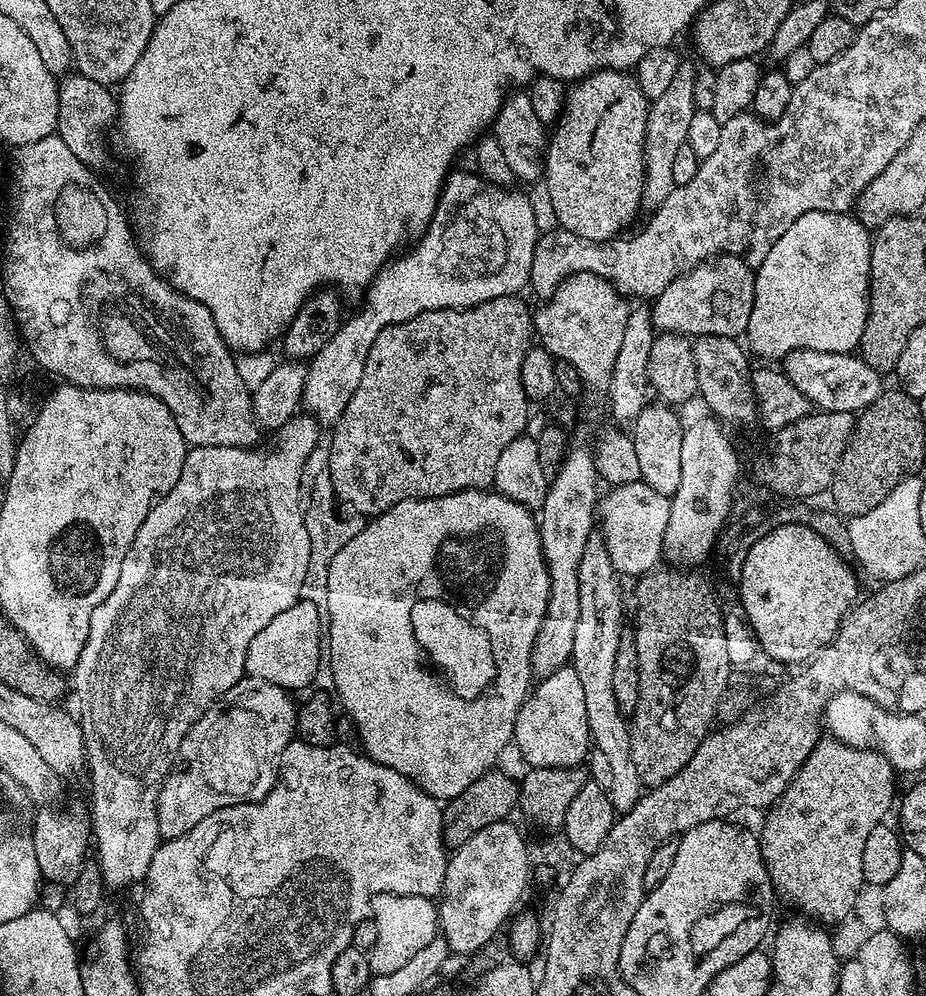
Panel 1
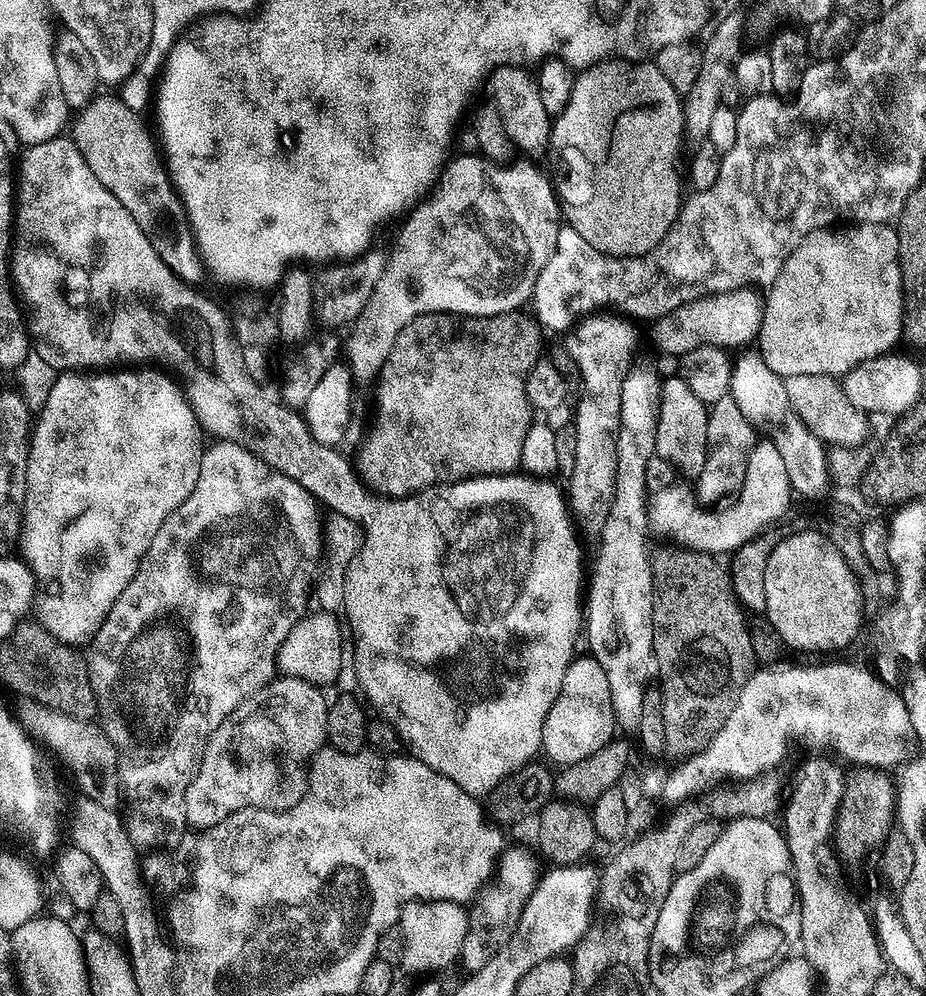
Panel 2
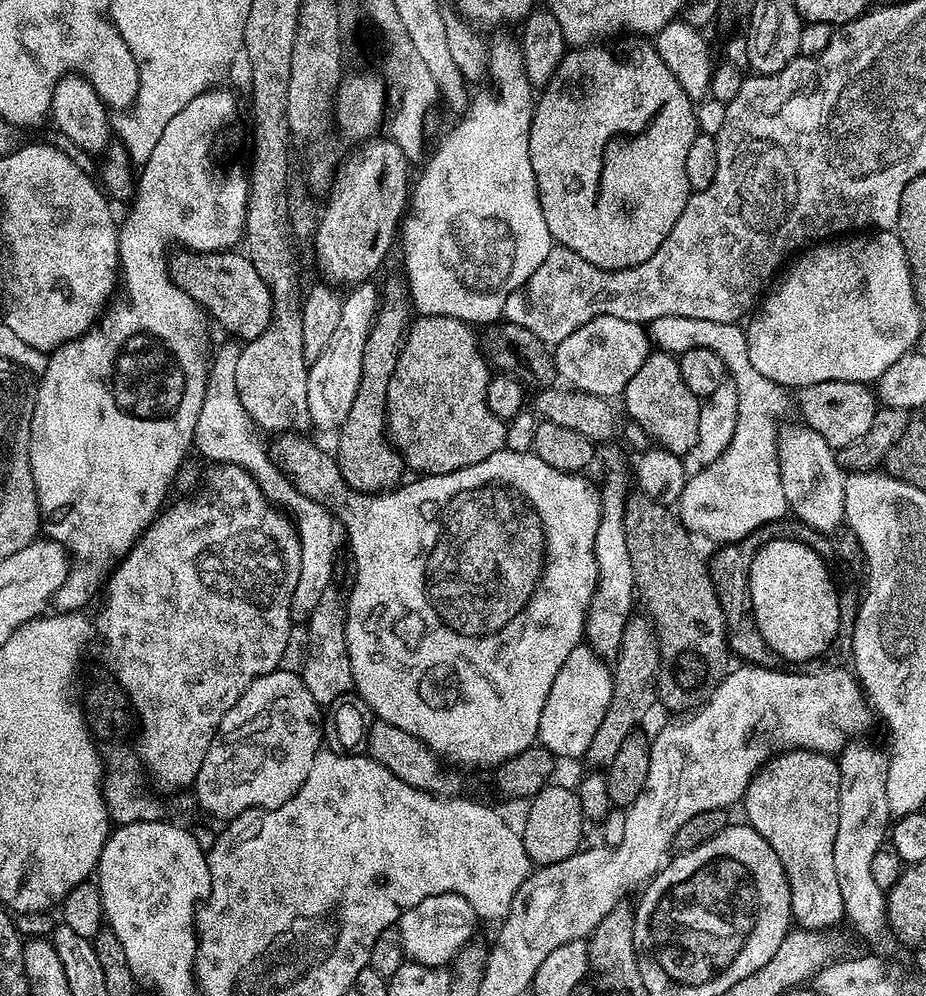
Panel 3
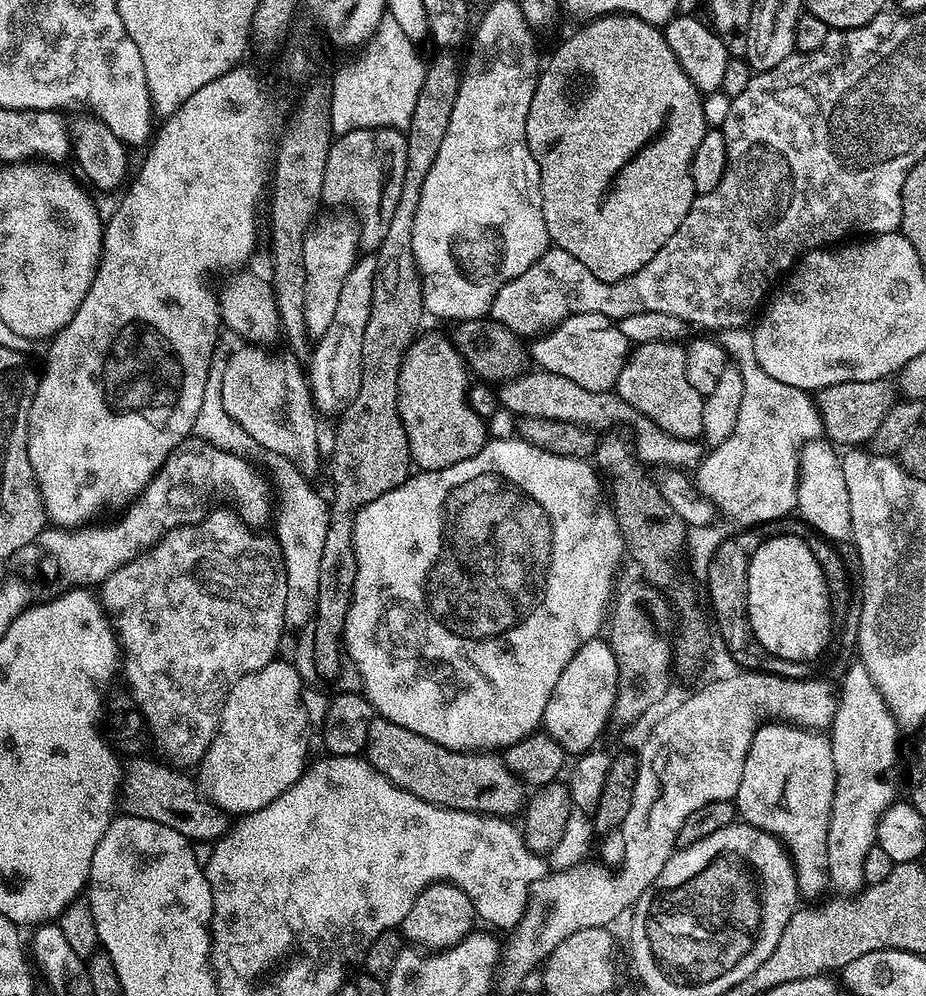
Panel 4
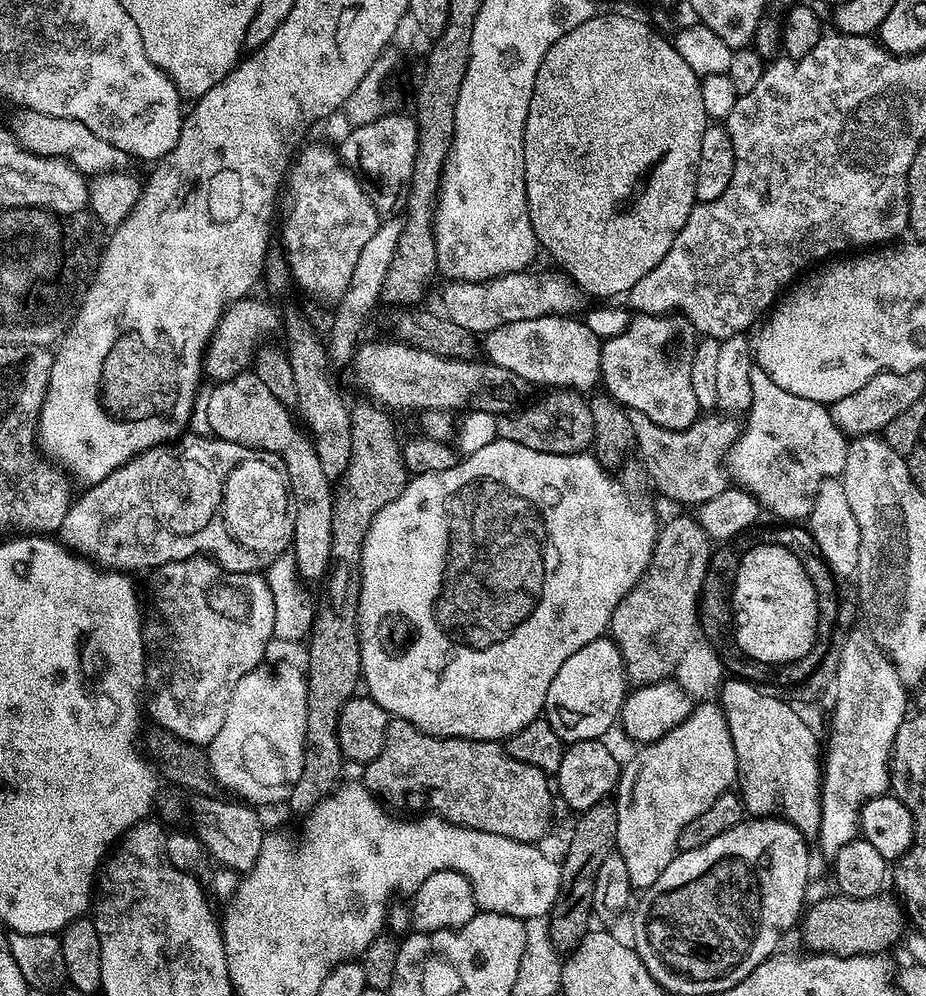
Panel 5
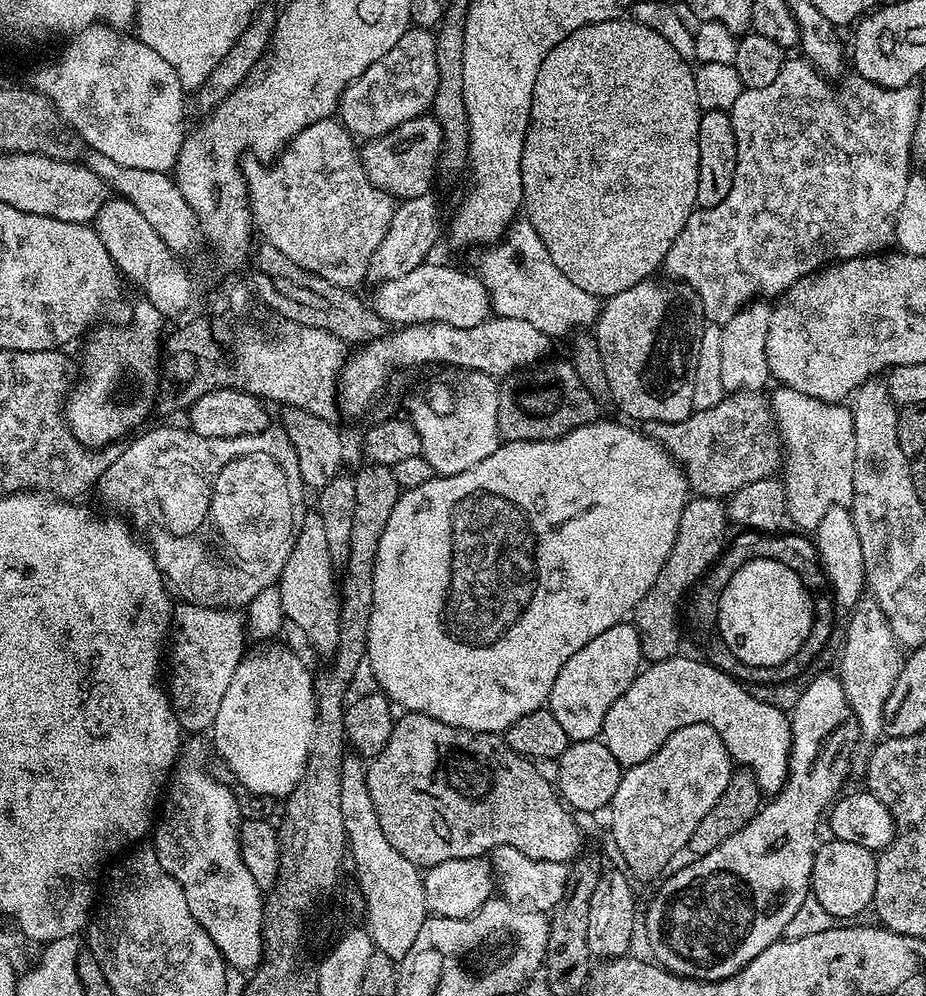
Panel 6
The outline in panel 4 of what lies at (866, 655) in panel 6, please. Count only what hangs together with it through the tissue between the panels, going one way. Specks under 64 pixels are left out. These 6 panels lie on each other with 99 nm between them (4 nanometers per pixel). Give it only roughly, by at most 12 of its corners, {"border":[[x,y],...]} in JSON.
{"border":[[845,670],[830,725],[826,838],[837,893],[897,799],[896,717],[870,670]]}

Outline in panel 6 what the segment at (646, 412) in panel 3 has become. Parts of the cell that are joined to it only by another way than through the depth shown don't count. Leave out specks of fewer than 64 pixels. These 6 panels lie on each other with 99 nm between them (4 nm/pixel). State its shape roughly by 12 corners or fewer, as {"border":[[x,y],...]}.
{"border":[[689,284],[607,297],[594,335],[611,403],[682,422],[706,317]]}

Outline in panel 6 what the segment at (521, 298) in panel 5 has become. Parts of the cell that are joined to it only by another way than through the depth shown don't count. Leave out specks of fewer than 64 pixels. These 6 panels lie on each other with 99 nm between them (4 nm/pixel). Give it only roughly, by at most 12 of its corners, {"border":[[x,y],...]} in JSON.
{"border":[[425,262],[375,285],[394,326],[472,327],[492,302],[479,275]]}

